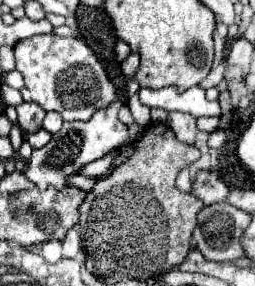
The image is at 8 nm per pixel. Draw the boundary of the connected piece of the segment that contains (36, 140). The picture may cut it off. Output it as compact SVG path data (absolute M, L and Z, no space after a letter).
M39 129L37 133L23 133L23 139L27 139L27 141L31 143L31 147L43 147L43 145L47 145L47 143L49 143L51 135L49 135L47 131Z

